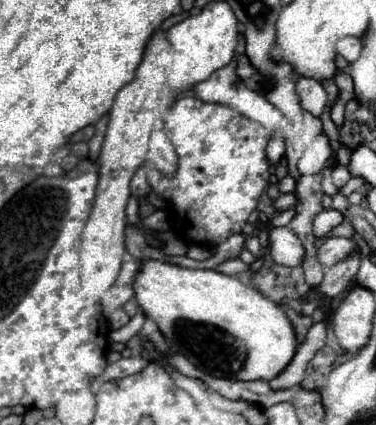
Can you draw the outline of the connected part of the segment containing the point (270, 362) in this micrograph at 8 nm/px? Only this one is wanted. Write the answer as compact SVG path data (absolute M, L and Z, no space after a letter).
M149 260L137 274L135 298L145 316L159 326L165 340L171 344L171 350L189 356L189 360L209 376L269 382L291 364L299 346L291 320L273 300L255 288L241 284L239 278L219 274L215 270L189 270L167 264L163 260Z

